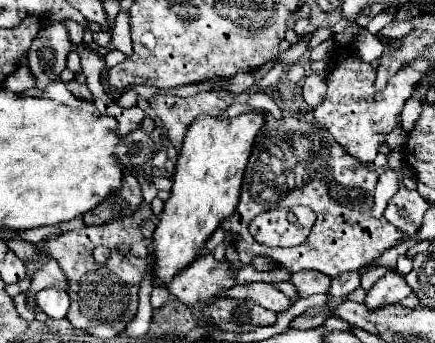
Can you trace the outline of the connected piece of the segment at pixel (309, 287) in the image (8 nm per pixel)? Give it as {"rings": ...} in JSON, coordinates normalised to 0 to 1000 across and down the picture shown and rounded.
{"rings":[[[687,790],[687,796],[674,796],[669,825],[687,843],[687,866],[710,866],[724,854],[752,854],[761,808],[733,790]]]}

